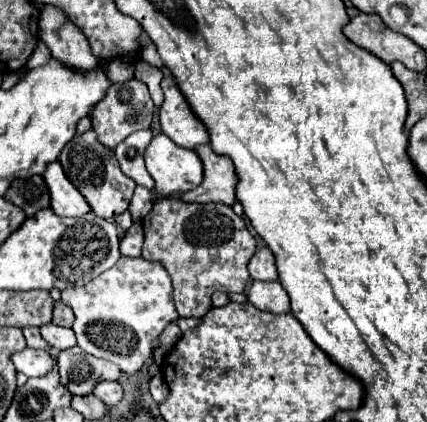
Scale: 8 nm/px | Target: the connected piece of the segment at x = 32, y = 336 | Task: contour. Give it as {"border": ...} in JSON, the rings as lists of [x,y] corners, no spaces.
{"border":[[[24,327],[22,331],[24,331],[24,337],[26,337],[28,347],[38,347],[38,349],[46,349],[46,351],[50,351],[48,343],[44,343],[44,339],[40,337],[38,327]]]}

